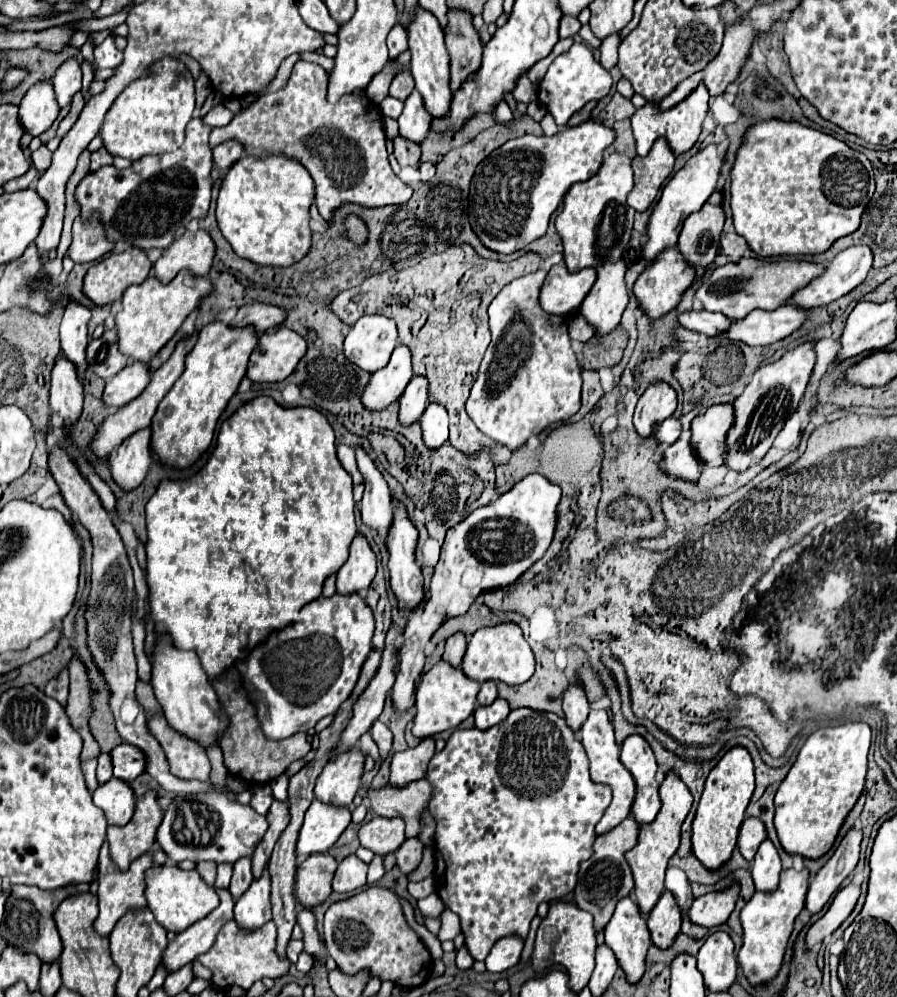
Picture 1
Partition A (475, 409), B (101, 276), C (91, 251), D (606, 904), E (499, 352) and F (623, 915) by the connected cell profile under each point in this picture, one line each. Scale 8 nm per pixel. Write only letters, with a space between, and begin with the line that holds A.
A E
B
C
D
F

